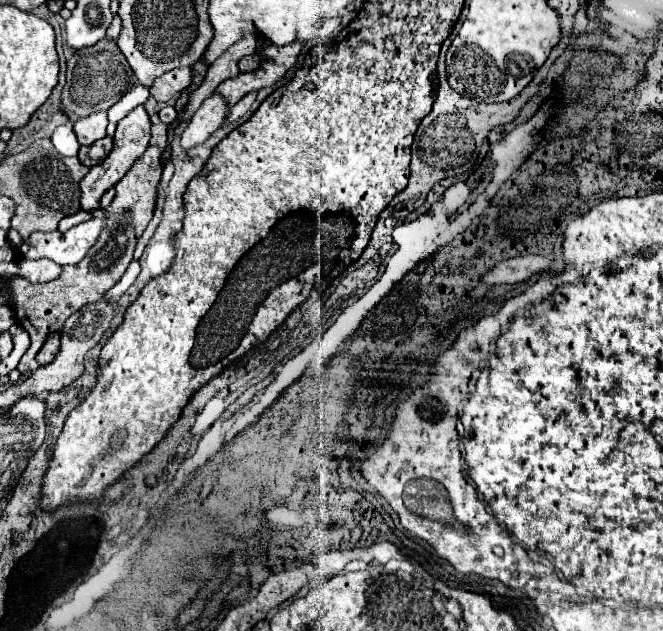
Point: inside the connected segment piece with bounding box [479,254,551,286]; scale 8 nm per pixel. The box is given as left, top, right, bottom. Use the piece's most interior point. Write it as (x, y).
(520, 269)

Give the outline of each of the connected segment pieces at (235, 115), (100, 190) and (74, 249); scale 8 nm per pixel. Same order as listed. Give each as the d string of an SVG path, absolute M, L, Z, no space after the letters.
M249 92L249 94L245 94L231 110L229 110L229 116L227 116L227 122L235 122L235 120L239 120L249 108L251 108L251 104L255 102L255 96L257 96L257 92Z
M137 106L131 114L127 114L119 124L117 124L117 132L113 136L113 150L111 154L97 166L93 166L89 170L89 174L81 180L81 210L85 212L91 212L91 210L97 210L99 208L99 202L101 202L101 196L111 188L115 186L123 176L125 172L131 168L131 164L145 152L145 148L149 146L149 128L151 128L151 122L149 122L149 116L145 112L143 106Z
M91 218L89 222L83 222L79 226L73 226L67 232L33 232L27 240L29 252L25 258L39 260L49 258L59 266L77 264L83 260L87 250L97 242L99 234L103 230L101 218Z

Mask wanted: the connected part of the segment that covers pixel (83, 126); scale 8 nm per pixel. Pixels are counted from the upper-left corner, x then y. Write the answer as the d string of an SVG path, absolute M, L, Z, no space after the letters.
M95 112L75 122L75 134L81 146L91 146L93 142L105 138L105 128L107 128L107 112Z

